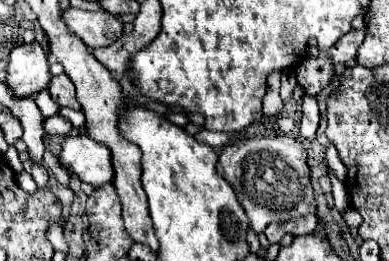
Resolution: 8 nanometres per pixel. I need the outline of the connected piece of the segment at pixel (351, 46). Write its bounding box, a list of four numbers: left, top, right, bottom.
[319,28,365,64]

